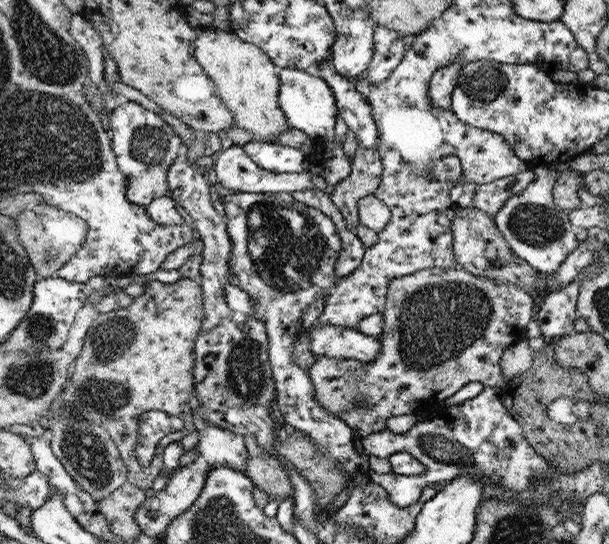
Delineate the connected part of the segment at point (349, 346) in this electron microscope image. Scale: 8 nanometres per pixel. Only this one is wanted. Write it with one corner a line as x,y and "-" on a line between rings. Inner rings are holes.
319,325
319,327
313,326
310,330
306,331
310,342
311,353
319,359
327,356
333,360
355,359
361,362
371,362
375,361
381,355
381,342
377,340
377,337
362,334
361,332
351,330
351,328

